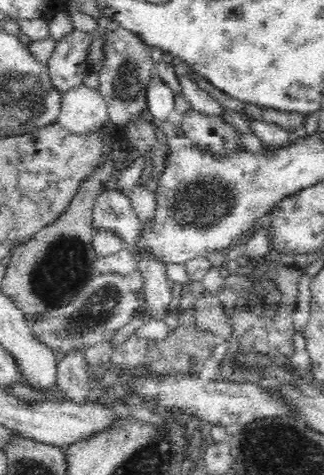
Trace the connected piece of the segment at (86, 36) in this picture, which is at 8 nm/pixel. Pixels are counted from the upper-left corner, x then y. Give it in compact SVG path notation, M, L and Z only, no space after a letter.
M71 28L55 42L53 54L47 60L48 74L53 86L62 94L83 85L89 69L89 51L95 33Z

